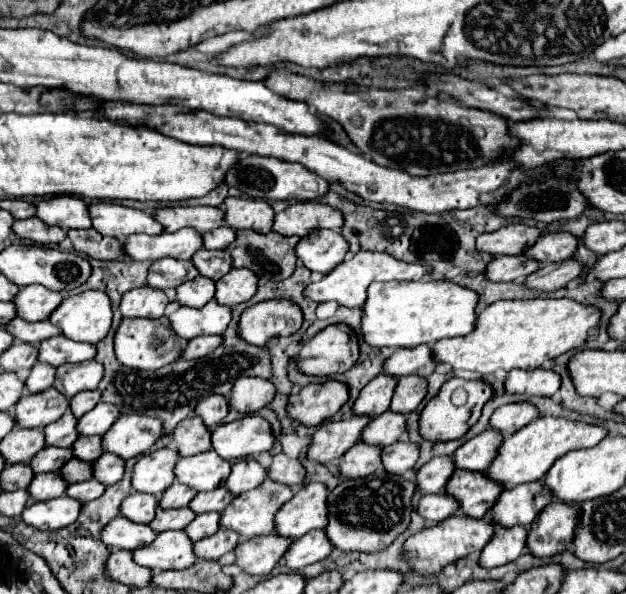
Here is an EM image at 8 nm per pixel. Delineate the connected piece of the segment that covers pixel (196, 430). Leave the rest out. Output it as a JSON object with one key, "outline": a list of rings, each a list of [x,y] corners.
{"outline":[[[197,418],[181,420],[173,430],[173,440],[177,444],[179,456],[195,456],[207,452],[211,448],[209,436],[211,432]]]}

